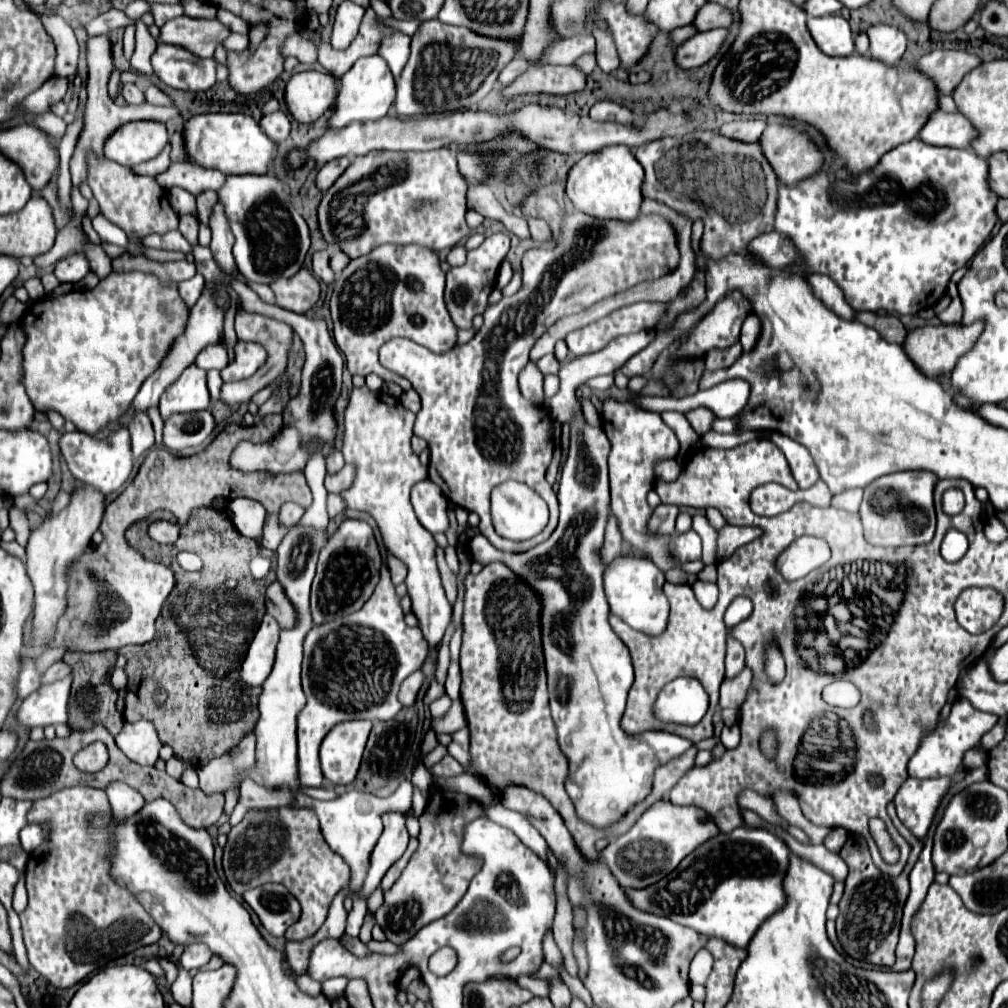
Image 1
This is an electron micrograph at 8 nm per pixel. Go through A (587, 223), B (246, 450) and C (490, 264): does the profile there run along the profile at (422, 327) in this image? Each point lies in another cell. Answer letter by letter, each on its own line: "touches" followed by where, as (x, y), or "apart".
A: touches (412, 341)
B: touches (335, 343)
C: touches (446, 304)

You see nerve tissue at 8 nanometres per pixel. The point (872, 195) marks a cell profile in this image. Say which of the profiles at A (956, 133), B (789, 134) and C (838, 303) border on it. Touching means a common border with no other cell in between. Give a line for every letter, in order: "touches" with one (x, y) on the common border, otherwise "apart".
A: touches (941, 146)
B: touches (799, 181)
C: touches (836, 285)

